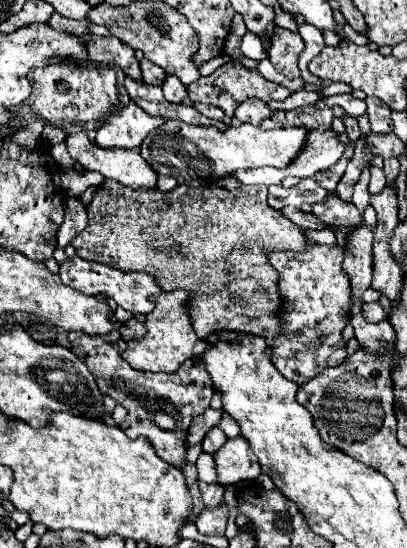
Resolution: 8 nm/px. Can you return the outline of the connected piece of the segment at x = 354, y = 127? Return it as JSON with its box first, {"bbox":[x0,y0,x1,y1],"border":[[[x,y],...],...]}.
{"bbox":[342,115,361,143],"border":[[[345,115],[342,121],[345,125],[345,133],[347,134],[348,138],[353,143],[356,142],[361,135],[361,130],[357,120],[349,115]]]}

